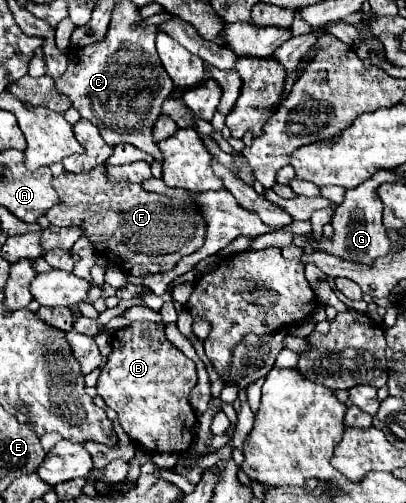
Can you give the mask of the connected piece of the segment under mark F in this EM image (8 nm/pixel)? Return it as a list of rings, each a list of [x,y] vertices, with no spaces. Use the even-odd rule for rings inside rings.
[[[99,166],[85,174],[63,172],[53,178],[59,206],[49,208],[45,218],[55,226],[83,226],[83,236],[93,242],[103,258],[137,278],[169,272],[183,256],[201,248],[205,242],[205,222],[197,216],[193,204],[145,192],[139,184],[119,188],[119,184],[105,180],[103,170]]]

